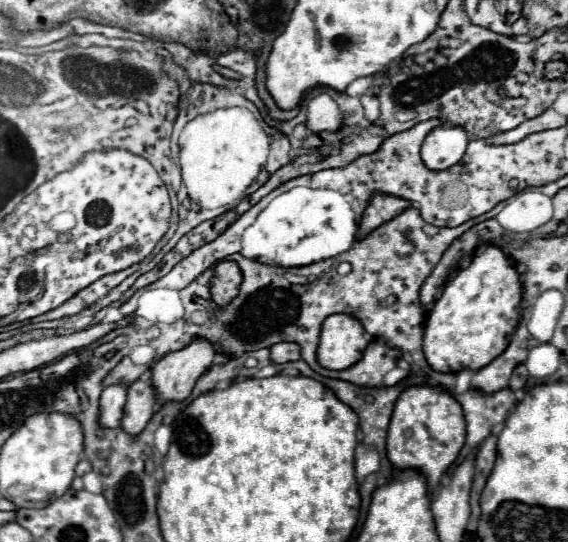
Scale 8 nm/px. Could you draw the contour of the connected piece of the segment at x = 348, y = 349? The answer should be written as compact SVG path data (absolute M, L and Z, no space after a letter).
M337 313L323 321L317 361L331 371L343 371L361 359L367 347L361 323L349 315Z

